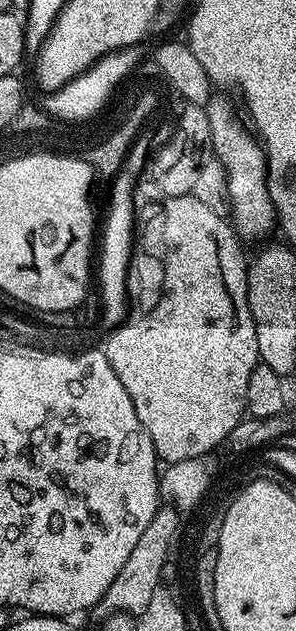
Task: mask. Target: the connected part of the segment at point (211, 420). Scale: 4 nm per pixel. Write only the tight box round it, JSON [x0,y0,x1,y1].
[103,195,259,463]

